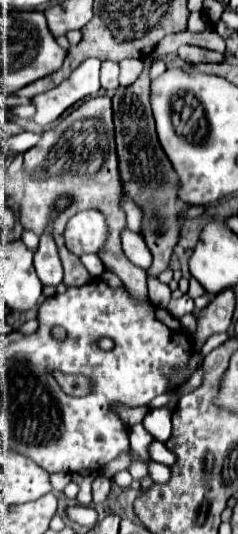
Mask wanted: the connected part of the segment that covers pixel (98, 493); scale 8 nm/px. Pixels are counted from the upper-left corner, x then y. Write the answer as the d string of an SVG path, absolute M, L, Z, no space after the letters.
M99 474L93 482L93 500L107 500L107 496L109 496L109 480L103 474Z

